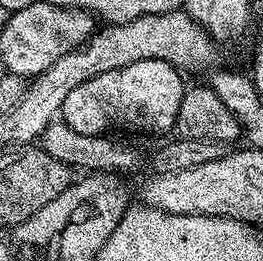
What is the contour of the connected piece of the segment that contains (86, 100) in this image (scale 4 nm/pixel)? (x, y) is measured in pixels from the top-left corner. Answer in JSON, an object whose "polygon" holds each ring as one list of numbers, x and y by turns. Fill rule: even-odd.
{"polygon":[[144,59,135,65,123,65,123,69,111,69,111,73,99,73,91,81,83,81,63,101,60,118,75,133,103,135,112,127,130,127,133,131,173,131,177,125,179,105,187,90,182,72,167,61]]}

